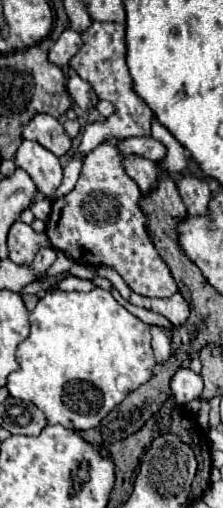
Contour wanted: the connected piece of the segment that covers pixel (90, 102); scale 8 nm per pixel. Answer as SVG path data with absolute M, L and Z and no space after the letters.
M76 73L70 75L68 79L68 93L80 109L90 111L90 109L96 109L98 105L98 95L94 93L94 89L88 83L84 83Z

